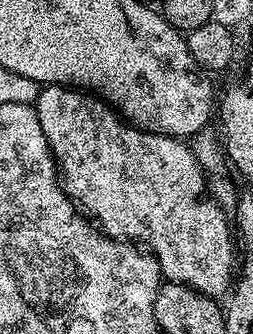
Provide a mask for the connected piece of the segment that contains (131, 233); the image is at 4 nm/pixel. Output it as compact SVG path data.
M43 85L38 92L38 100L37 102L33 103L33 107L35 112L38 114L38 119L40 120L40 128L44 128L44 136L48 140L48 144L50 145L50 150L54 154L54 163L58 166L58 172L60 175L60 181L62 184L63 190L66 191L66 194L72 201L74 201L74 205L78 207L79 210L82 211L83 214L86 215L87 218L93 220L98 229L102 231L102 233L107 234L109 238L121 238L124 242L133 242L137 244L139 247L145 248L149 253L153 254L156 261L158 261L158 266L162 269L162 276L165 281L168 282L175 282L176 284L184 284L188 288L192 288L196 292L200 292L204 296L208 296L209 298L215 300L222 300L227 297L231 293L232 290L232 279L235 277L236 274L236 262L234 266L234 250L236 254L236 242L230 239L230 228L232 232L232 222L226 219L226 214L221 205L213 197L208 196L208 178L207 175L204 173L202 165L198 163L198 157L194 155L193 149L183 139L181 138L170 138L167 134L153 134L152 132L148 132L147 130L139 130L137 126L130 125L129 122L126 121L125 118L119 116L111 107L107 106L105 102L102 101L101 98L89 93L83 92L81 89L72 87L72 86L48 86Z

